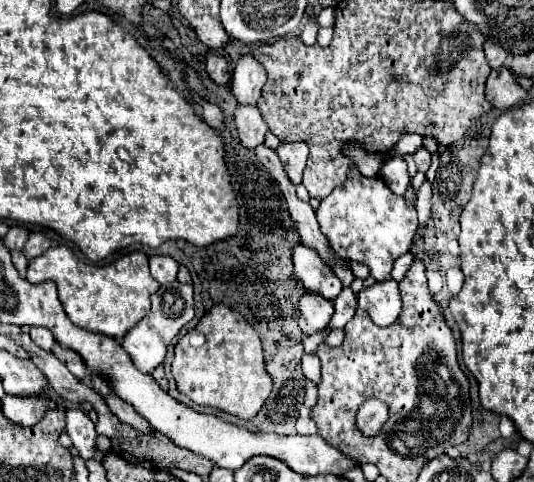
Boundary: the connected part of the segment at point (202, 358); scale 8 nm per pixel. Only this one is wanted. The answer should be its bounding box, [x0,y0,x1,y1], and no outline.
[172,304,272,418]

